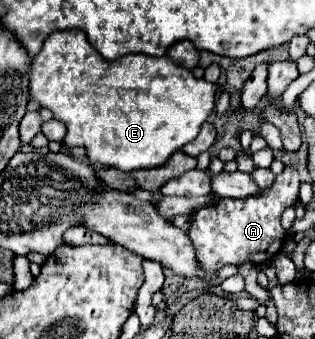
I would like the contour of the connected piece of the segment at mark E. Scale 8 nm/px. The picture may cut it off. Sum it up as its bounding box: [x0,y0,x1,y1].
[30,30,216,172]

